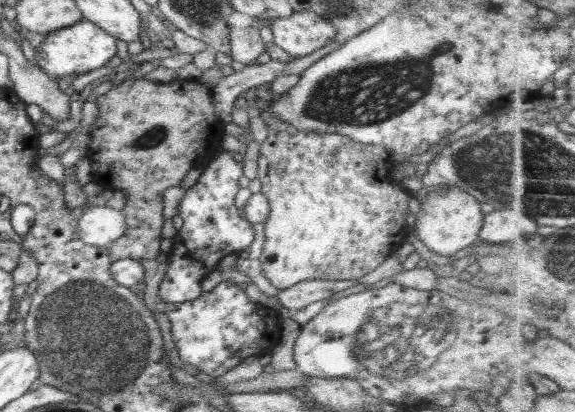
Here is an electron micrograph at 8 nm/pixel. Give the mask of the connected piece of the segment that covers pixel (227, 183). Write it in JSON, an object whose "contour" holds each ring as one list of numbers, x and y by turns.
{"contour":[[222,152,211,161,195,185,187,189,178,207,183,226,172,239,167,261,170,265,167,265,167,273,158,289,158,295,165,302,183,303,197,299,203,293,201,283,218,267,225,255,240,253,254,240,253,225,239,216,235,206,240,189,239,178,244,175,243,167,243,155]]}

